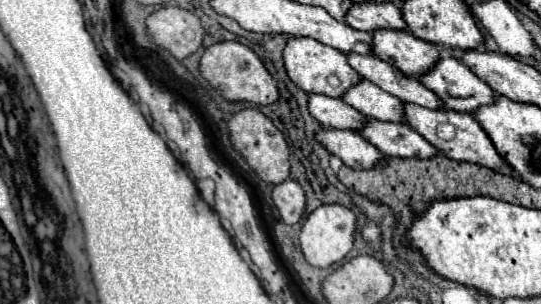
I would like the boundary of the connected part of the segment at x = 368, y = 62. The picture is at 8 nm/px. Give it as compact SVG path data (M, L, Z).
M347 55L349 65L367 81L375 83L383 91L399 97L403 103L415 103L429 109L443 109L443 101L429 91L417 77L403 75L397 67L391 67L375 55Z

